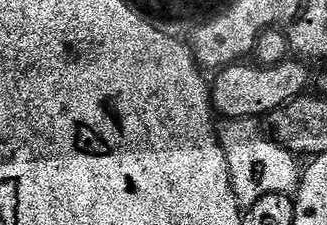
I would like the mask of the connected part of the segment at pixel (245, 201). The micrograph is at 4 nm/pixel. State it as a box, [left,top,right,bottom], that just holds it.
[219,118,301,209]

